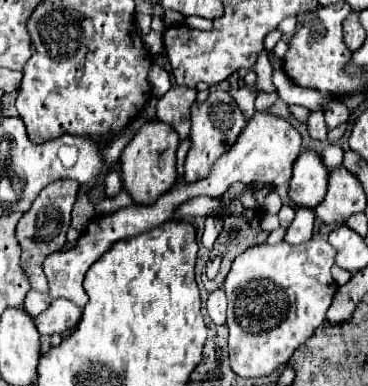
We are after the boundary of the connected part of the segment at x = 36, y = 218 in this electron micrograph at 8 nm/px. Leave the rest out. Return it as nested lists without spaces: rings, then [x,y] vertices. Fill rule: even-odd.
[[[72,179],[50,183],[36,197],[36,201],[32,203],[32,209],[28,213],[24,213],[22,219],[18,221],[16,237],[18,237],[18,243],[22,247],[22,267],[26,267],[24,271],[28,273],[32,289],[36,289],[36,291],[46,291],[48,289],[46,275],[42,271],[42,263],[48,255],[60,251],[66,245],[66,231],[70,227],[70,211],[74,207],[78,189],[80,189],[80,183],[72,181]]]

